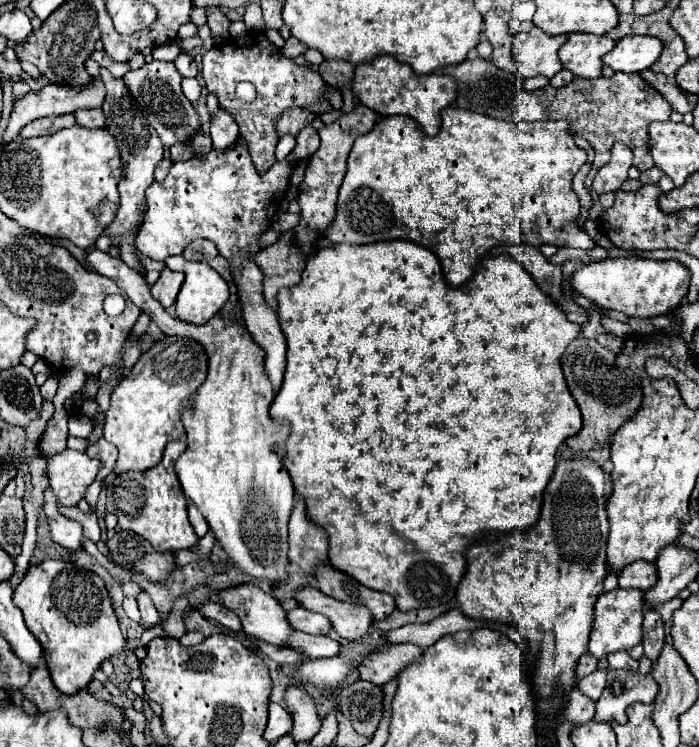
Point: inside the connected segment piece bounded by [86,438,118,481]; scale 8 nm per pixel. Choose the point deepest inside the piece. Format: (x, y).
(103, 450)

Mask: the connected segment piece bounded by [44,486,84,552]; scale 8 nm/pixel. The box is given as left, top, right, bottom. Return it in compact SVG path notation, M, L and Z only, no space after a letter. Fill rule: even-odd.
M48 486L44 490L44 512L50 524L50 532L52 532L52 540L60 546L64 546L66 550L80 550L82 548L82 526L78 522L72 522L68 518L64 518L62 514L58 514L56 510L58 500L52 494L52 488Z

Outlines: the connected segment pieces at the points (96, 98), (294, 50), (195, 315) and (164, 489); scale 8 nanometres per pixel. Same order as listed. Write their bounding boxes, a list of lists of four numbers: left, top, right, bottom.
[[2,78,104,146],[282,36,306,58],[165,255,228,324],[106,440,198,552]]

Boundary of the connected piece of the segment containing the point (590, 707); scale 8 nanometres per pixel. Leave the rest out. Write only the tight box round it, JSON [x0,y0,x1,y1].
[562,688,596,724]

